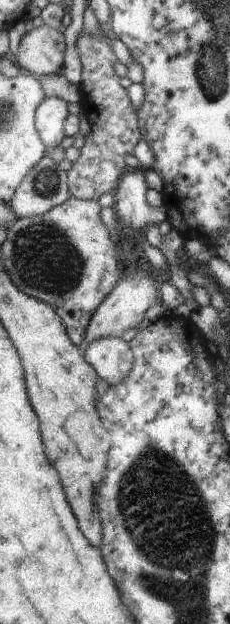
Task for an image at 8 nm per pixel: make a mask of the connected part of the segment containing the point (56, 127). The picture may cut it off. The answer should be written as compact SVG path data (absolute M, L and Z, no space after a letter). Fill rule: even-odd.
M46 97L36 109L36 128L46 147L57 146L64 135L64 121L69 115L67 102L60 97Z

